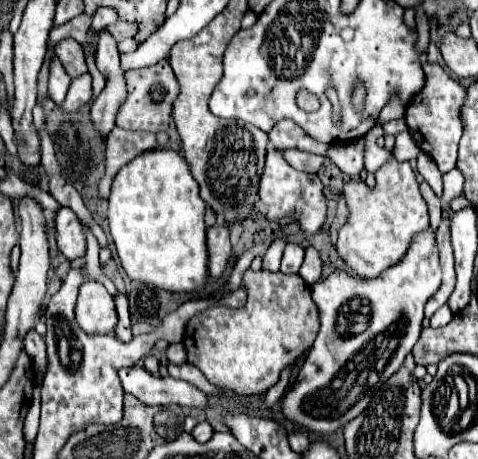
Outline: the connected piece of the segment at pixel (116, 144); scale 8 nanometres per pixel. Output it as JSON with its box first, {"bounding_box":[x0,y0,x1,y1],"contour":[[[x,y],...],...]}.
{"bounding_box":[98,127,158,199],"contour":[[[114,127],[108,137],[108,145],[106,145],[106,173],[100,179],[98,195],[102,199],[108,199],[110,185],[112,185],[112,179],[118,173],[118,169],[122,165],[126,165],[128,161],[132,161],[136,155],[156,149],[156,147],[158,147],[158,143],[156,143],[154,133],[122,131],[122,129]]]}

